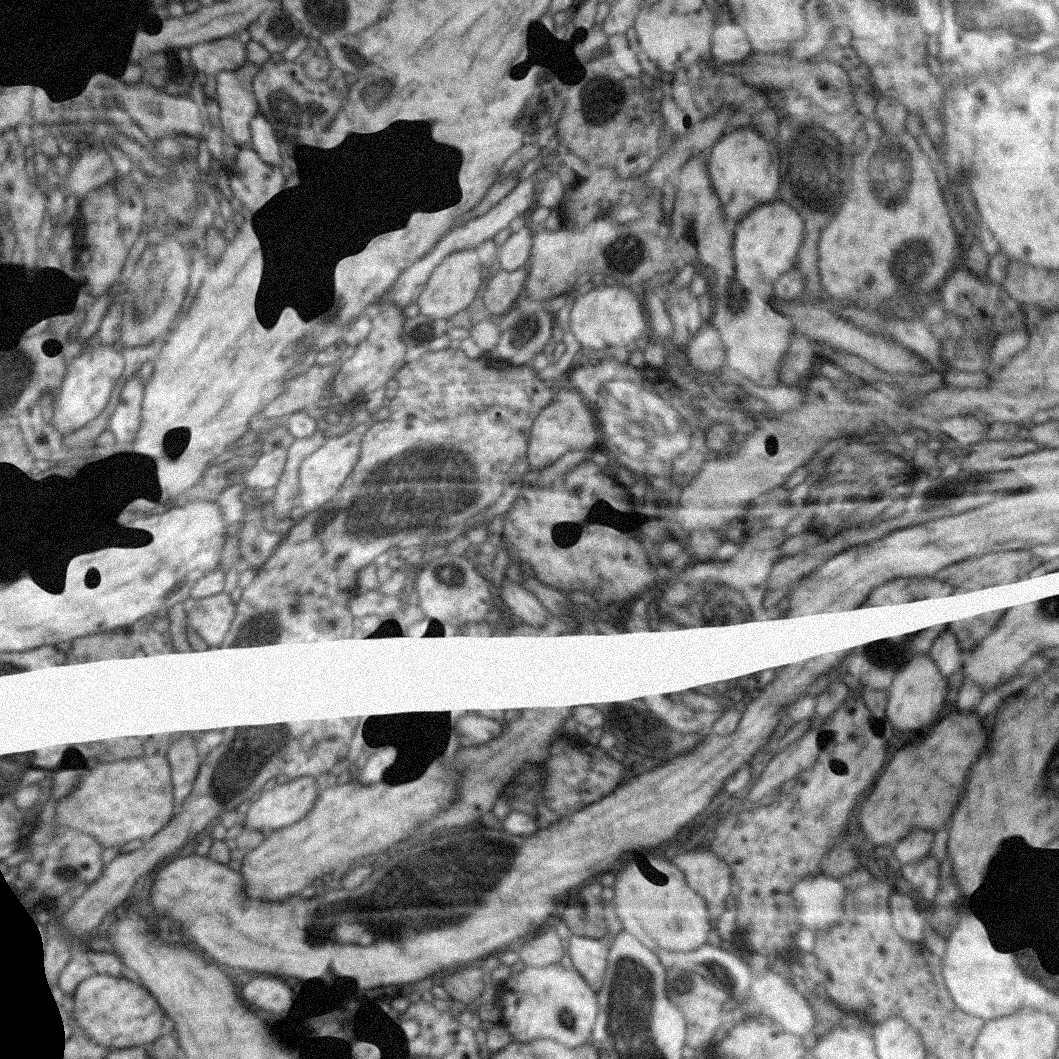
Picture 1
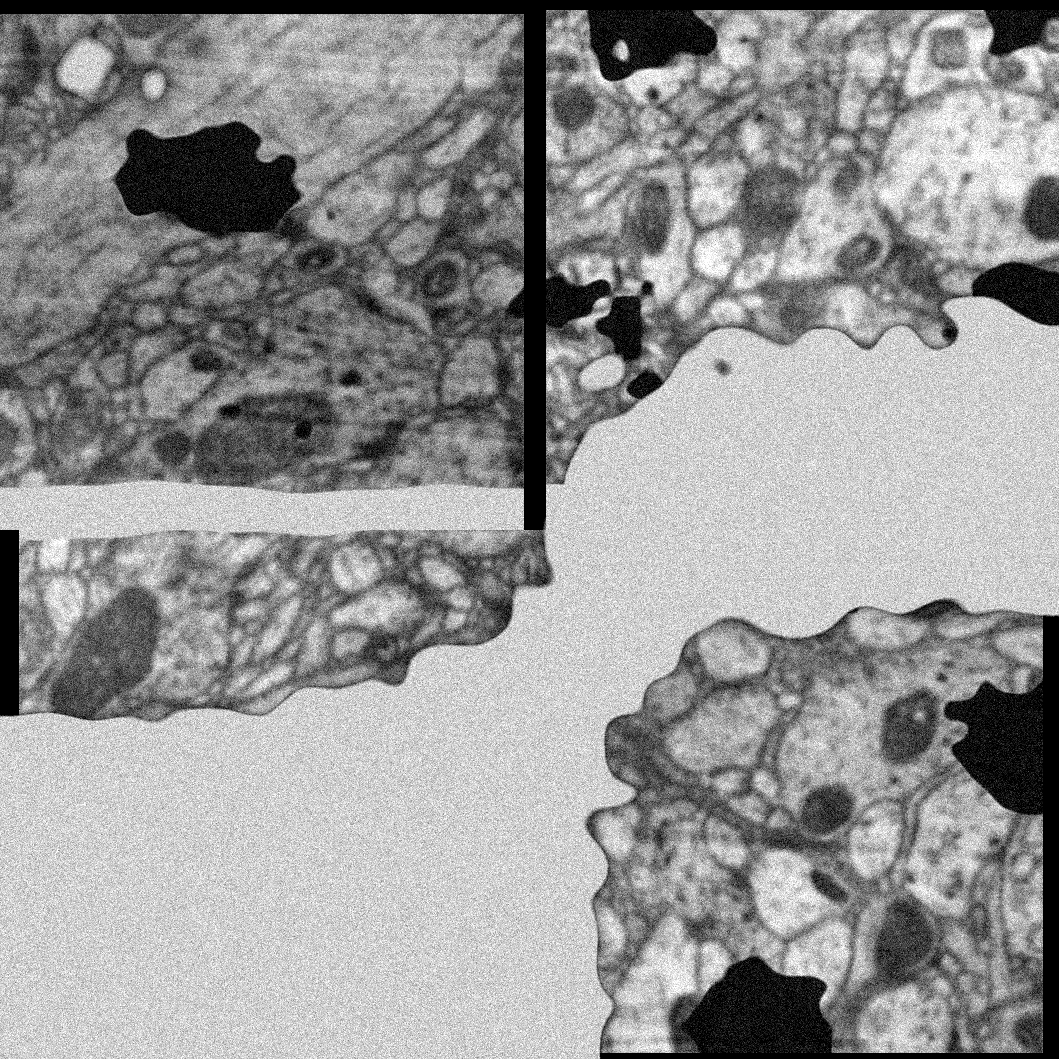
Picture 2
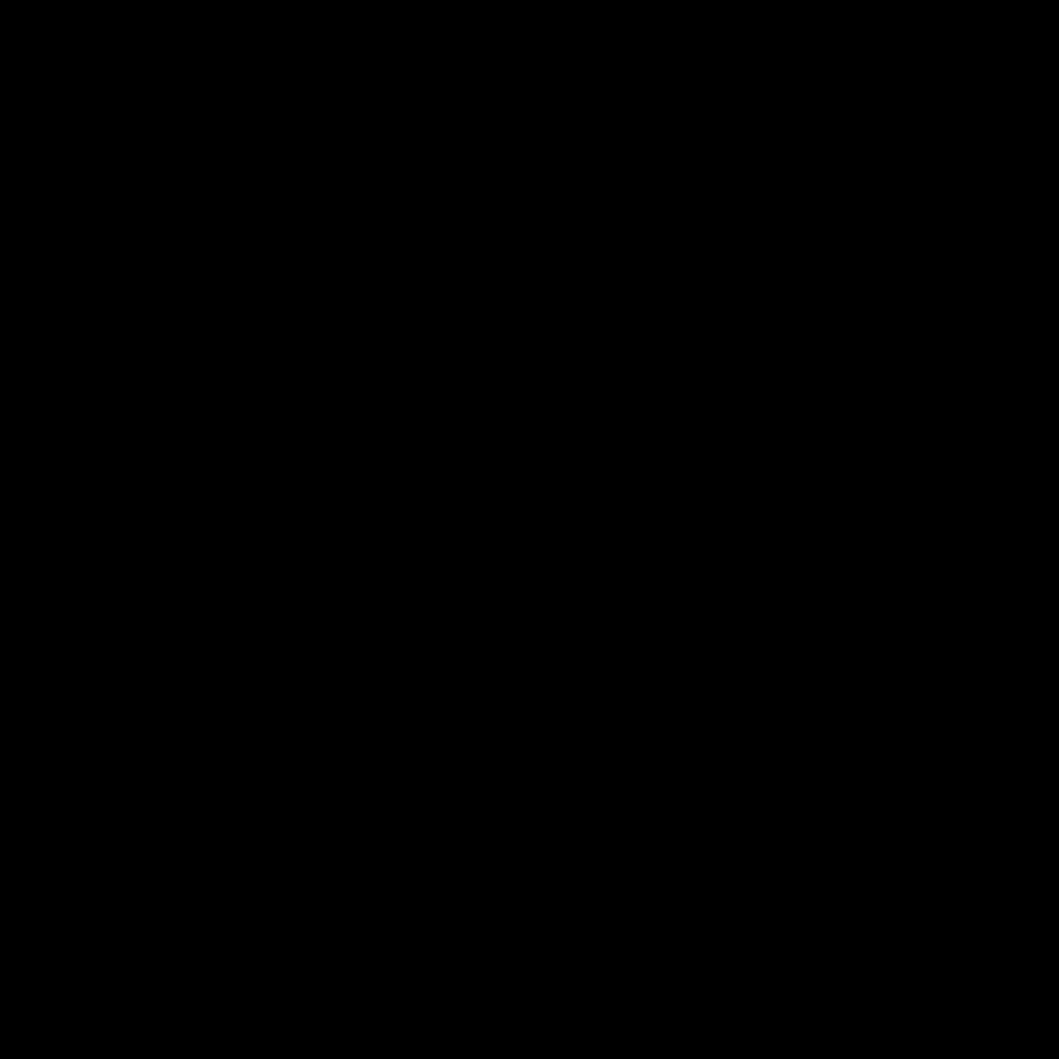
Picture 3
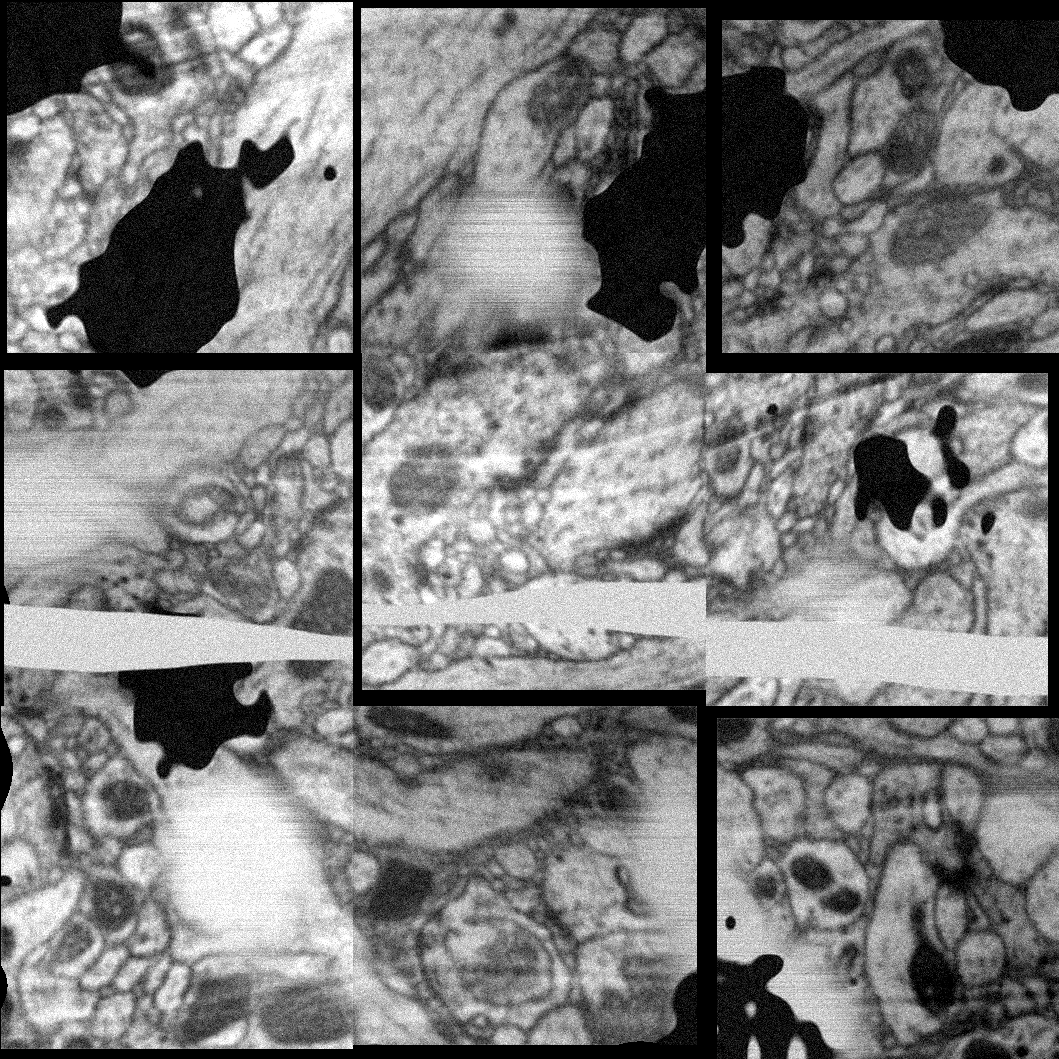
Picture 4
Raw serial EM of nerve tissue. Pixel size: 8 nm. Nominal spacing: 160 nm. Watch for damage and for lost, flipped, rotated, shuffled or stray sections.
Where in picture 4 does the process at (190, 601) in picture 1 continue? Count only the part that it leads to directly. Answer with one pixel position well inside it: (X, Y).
(287, 576)

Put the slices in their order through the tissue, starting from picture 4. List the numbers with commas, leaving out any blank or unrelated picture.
4, 2, 1

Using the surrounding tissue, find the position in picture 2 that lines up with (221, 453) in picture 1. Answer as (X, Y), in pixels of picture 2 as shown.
(51, 328)

